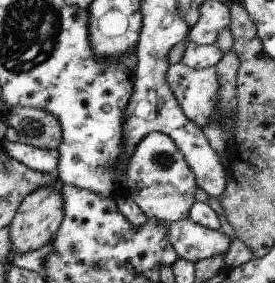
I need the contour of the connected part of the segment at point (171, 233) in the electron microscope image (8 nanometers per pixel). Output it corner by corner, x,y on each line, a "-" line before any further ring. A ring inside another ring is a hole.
189,217
168,223
168,241
179,258
188,259
193,263
225,255
231,243
224,232
196,224

